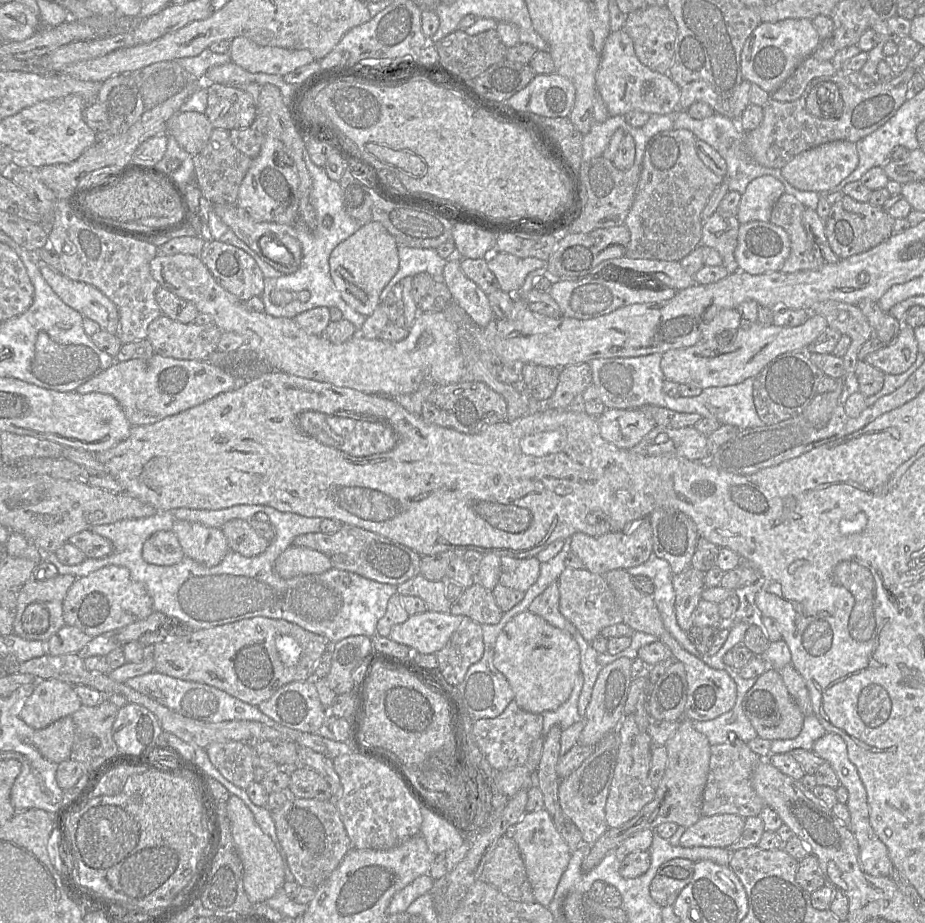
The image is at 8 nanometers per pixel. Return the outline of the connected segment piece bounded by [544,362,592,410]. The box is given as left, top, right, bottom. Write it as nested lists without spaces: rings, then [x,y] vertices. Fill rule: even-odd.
[[[588,362],[560,369],[558,384],[552,396],[544,403],[556,410],[568,409],[571,401],[592,384],[592,371]]]

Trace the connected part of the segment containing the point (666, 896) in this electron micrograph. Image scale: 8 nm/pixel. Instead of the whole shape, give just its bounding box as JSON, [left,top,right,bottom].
[650,858,694,907]

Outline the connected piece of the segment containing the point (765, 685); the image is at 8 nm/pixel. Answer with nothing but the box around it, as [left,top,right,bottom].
[743,666,805,741]

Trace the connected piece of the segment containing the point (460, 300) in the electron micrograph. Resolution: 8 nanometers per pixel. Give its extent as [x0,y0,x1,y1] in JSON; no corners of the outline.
[440,253,495,328]

